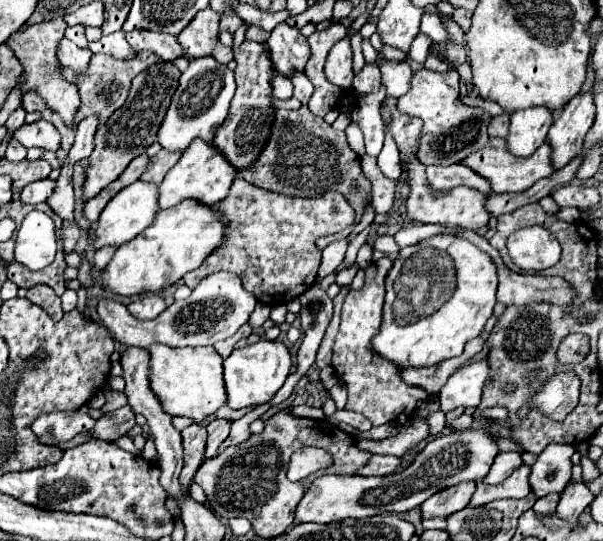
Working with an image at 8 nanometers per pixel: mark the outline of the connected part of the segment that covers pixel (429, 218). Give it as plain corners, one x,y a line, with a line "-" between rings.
410,161
406,169
410,177
410,195
406,199
406,215
412,221
420,223
440,223
446,227
464,227
476,231
478,227
484,227
490,219
488,209
484,207
484,199
488,199
484,193
470,189
470,187
454,187
452,191
432,191
428,187
426,175
424,175
424,165
418,161

